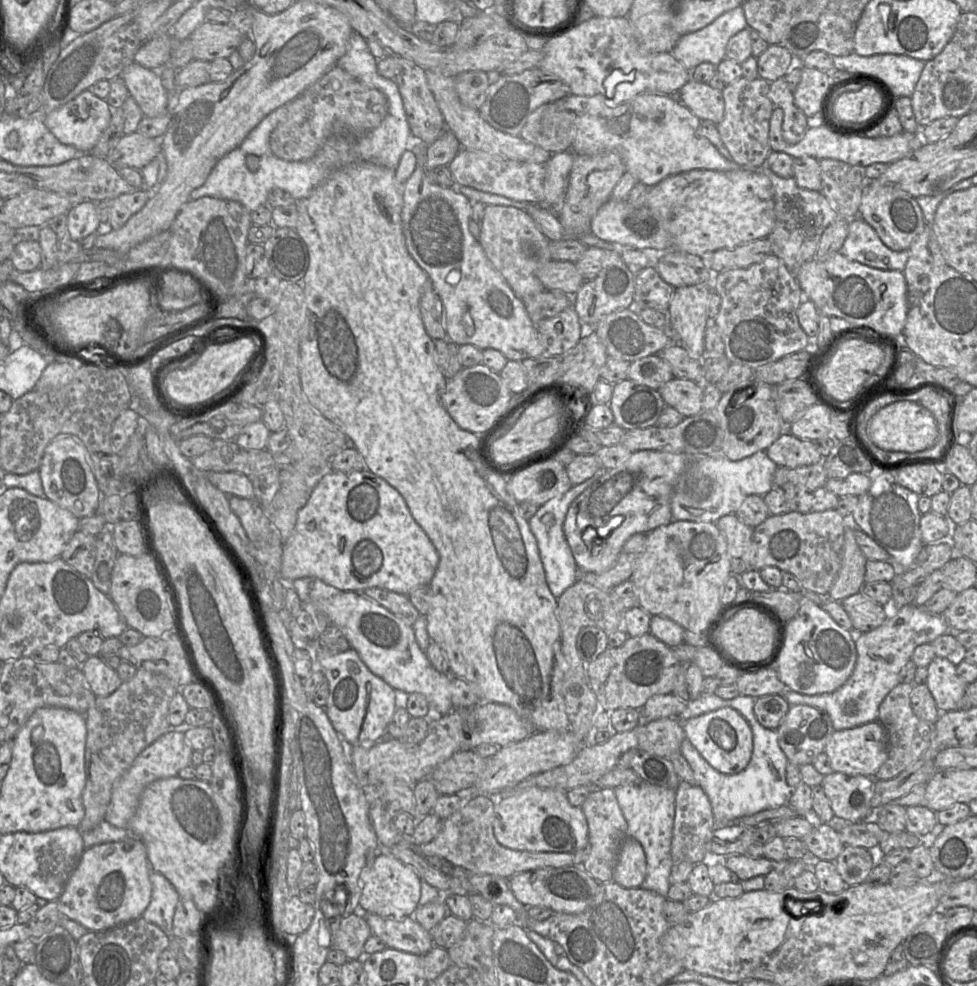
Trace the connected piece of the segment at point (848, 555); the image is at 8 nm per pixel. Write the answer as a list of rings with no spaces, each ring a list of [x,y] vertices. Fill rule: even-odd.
[[[847,523],[842,566],[828,597],[841,602],[845,598],[859,593],[865,584],[866,562],[867,559],[855,539],[855,527]]]

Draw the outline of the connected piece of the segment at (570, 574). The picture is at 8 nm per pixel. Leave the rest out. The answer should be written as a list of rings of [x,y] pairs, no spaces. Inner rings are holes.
[[[600,468],[592,477],[584,482],[573,485],[564,494],[556,496],[539,506],[537,512],[528,520],[530,529],[537,541],[547,585],[556,599],[577,581],[577,565],[563,530],[565,516],[572,501],[597,481],[604,474],[605,470]]]

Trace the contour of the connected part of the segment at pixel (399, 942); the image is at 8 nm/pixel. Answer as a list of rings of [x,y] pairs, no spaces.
[[[364,914],[371,935],[380,938],[388,948],[423,956],[433,947],[430,932],[414,918],[384,918],[377,914]]]

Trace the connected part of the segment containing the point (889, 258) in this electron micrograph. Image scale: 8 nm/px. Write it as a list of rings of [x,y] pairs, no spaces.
[[[862,218],[849,220],[848,235],[839,251],[846,258],[880,270],[903,272],[910,250],[893,251]]]

